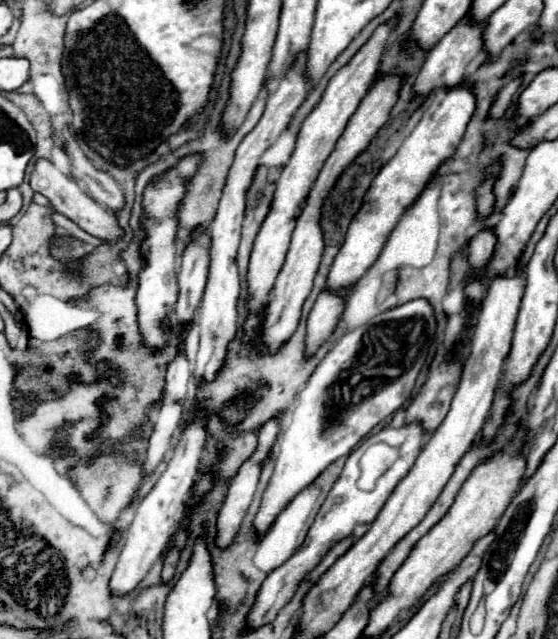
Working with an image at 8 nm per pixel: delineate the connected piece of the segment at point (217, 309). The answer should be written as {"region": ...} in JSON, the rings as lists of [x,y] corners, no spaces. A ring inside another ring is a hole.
{"region":[[[307,52],[297,56],[297,64],[293,64],[293,68],[289,68],[289,72],[285,72],[285,76],[281,76],[279,82],[273,86],[259,124],[241,140],[237,154],[235,154],[235,162],[229,170],[229,178],[227,178],[221,202],[217,208],[217,216],[211,224],[209,278],[207,278],[201,310],[195,318],[197,326],[199,326],[199,352],[197,352],[197,360],[195,360],[195,372],[193,372],[195,380],[213,380],[215,378],[215,372],[223,364],[227,344],[233,340],[233,336],[237,332],[237,298],[239,298],[241,286],[239,286],[239,276],[237,276],[237,266],[235,266],[235,254],[239,248],[241,222],[243,222],[243,214],[245,214],[245,194],[247,194],[251,180],[253,180],[253,174],[257,170],[259,156],[287,128],[291,116],[301,106],[301,102],[305,100],[305,96],[311,88],[311,80],[309,80],[305,62],[307,62]]]}

